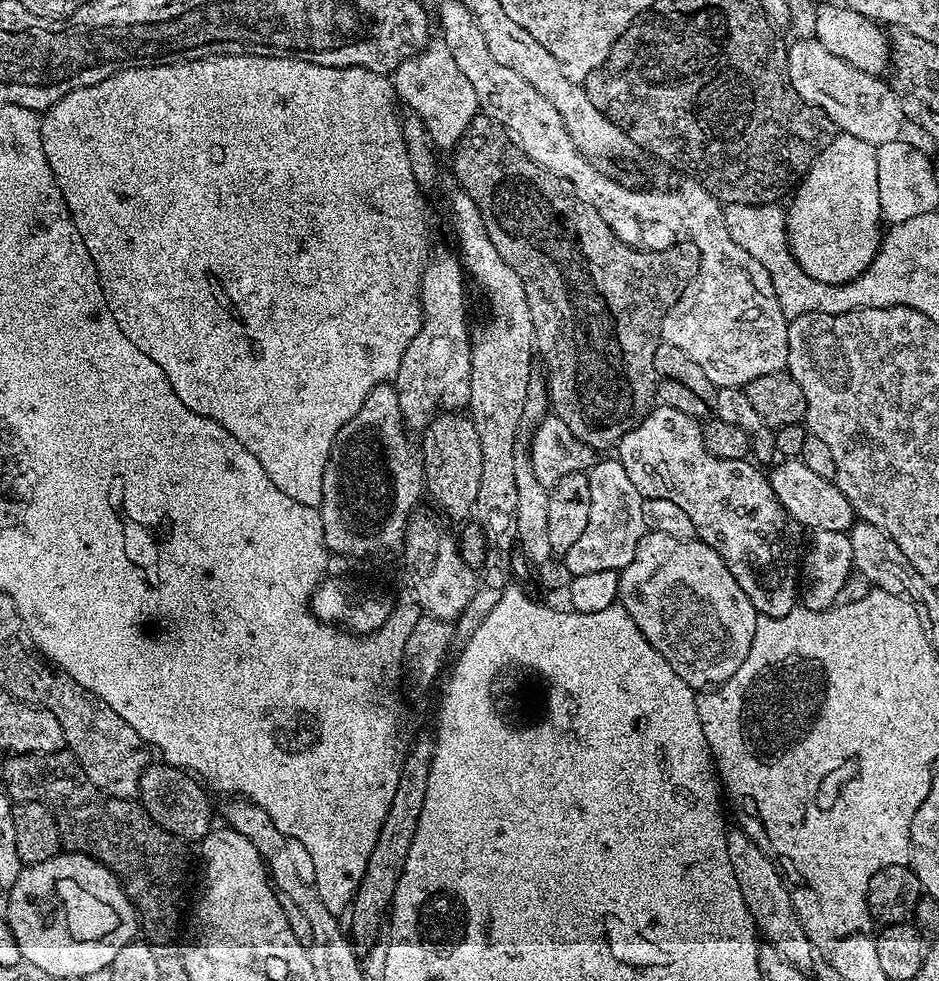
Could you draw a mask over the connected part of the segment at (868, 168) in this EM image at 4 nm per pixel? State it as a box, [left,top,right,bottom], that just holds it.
[788,132,882,284]

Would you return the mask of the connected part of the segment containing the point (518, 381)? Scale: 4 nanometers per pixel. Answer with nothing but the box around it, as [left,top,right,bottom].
[448,190,534,642]

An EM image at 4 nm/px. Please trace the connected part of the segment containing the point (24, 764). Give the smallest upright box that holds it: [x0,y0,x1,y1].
[4,750,188,941]

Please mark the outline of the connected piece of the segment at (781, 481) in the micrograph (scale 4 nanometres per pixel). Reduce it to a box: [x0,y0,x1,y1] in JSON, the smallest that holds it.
[767,458,854,532]

